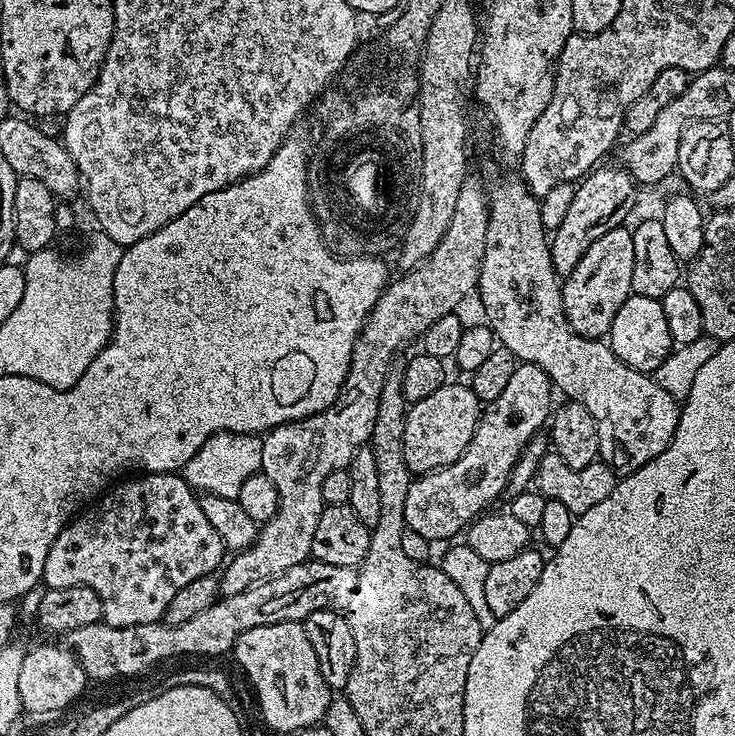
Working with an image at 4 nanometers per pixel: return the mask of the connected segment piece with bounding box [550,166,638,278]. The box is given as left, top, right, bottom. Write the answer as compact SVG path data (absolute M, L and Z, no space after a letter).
M623 166L604 167L593 168L575 185L576 193L570 204L570 210L567 210L562 224L551 233L550 258L557 276L561 278L572 273L574 266L578 266L582 254L586 254L586 250L590 250L590 246L594 246L594 242L598 242L602 234L621 227L636 204L638 185L631 172Z

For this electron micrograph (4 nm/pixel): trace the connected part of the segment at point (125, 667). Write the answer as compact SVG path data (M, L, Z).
M309 558L266 582L242 590L242 594L220 596L209 608L202 610L202 614L182 622L182 626L157 622L115 628L101 622L67 633L66 640L80 659L89 681L136 676L171 656L220 656L223 652L231 653L236 647L236 639L246 634L246 630L254 630L254 626L295 620L303 622L307 616L314 614L314 610L323 608L347 609L356 589L356 573L356 568L330 566Z

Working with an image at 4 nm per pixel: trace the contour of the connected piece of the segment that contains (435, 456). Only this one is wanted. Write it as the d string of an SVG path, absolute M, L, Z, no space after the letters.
M444 383L438 390L434 390L434 394L430 394L430 398L422 398L422 402L409 407L404 435L404 457L406 466L414 474L433 472L458 462L466 446L470 446L470 438L474 438L482 402L467 383L452 383Z

